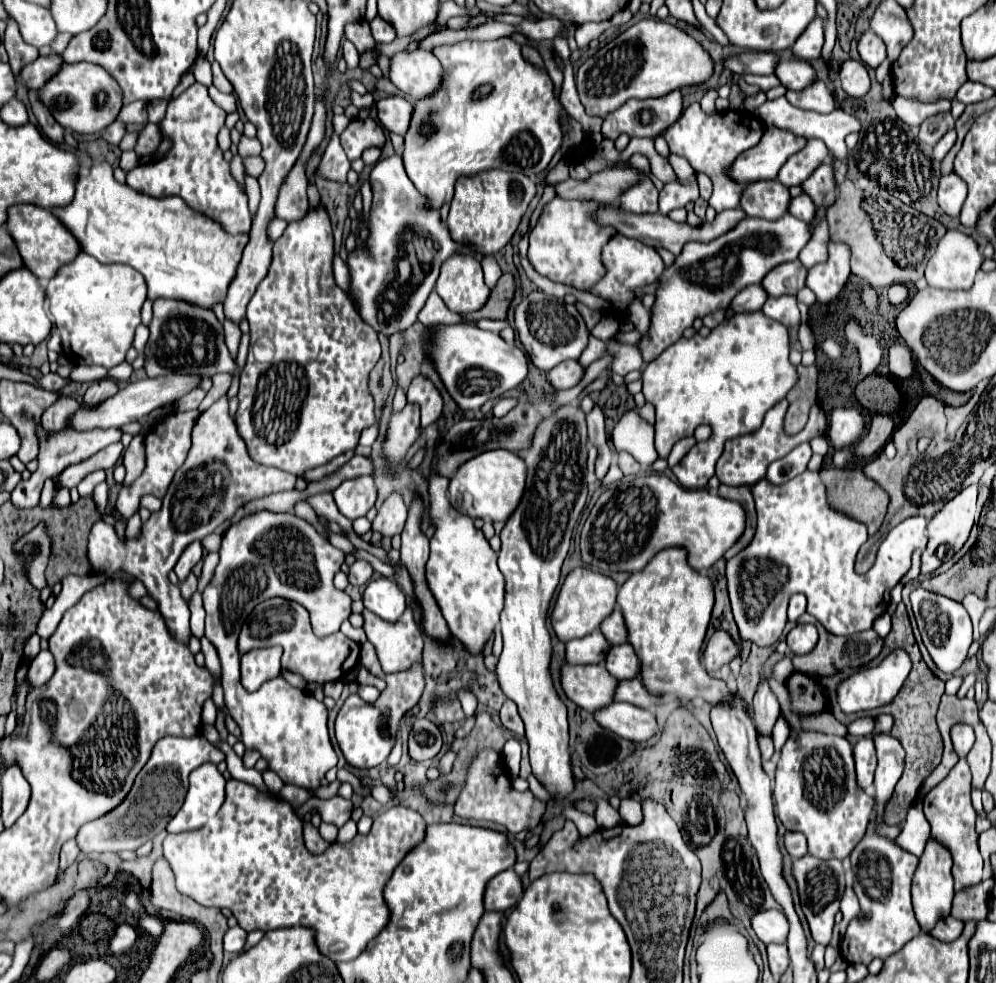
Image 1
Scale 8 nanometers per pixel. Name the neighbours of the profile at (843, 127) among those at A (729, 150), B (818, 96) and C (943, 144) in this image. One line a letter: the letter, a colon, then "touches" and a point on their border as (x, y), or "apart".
A: touches (758, 119)
B: touches (807, 109)
C: apart

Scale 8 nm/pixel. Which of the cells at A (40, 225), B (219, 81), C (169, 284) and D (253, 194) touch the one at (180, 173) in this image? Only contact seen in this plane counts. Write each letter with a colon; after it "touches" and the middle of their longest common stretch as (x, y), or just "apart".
A: apart
B: touches (220, 90)
C: touches (187, 205)
D: touches (247, 203)

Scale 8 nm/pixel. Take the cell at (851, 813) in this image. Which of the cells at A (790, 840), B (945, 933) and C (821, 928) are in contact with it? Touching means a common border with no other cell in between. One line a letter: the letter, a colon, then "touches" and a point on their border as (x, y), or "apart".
A: touches (803, 835)
B: apart
C: touches (823, 858)

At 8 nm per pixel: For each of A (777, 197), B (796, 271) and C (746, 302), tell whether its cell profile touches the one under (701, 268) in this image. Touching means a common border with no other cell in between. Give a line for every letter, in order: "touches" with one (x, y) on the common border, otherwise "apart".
A: touches (766, 218)
B: touches (776, 266)
C: touches (741, 290)

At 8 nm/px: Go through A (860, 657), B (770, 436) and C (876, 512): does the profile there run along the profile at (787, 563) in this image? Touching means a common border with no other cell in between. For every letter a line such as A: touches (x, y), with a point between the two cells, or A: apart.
A: touches (842, 635)
B: touches (758, 481)
C: touches (839, 510)

